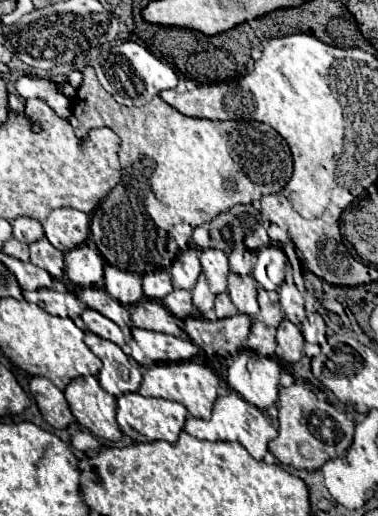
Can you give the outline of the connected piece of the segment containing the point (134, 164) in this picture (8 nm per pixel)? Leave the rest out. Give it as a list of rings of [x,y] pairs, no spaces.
[[[83,68],[83,84],[77,90],[77,98],[73,102],[71,124],[75,135],[83,140],[93,128],[111,128],[121,138],[119,160],[123,168],[123,180],[119,186],[109,192],[109,196],[101,202],[101,206],[93,212],[91,218],[91,234],[95,246],[103,254],[103,258],[121,270],[147,274],[147,272],[169,272],[171,256],[167,252],[167,234],[169,242],[173,242],[173,256],[185,250],[190,244],[191,234],[197,226],[211,222],[219,216],[219,212],[227,212],[237,204],[251,204],[265,194],[277,194],[285,188],[293,174],[293,156],[285,138],[275,132],[271,126],[261,122],[213,122],[201,118],[189,118],[171,108],[161,96],[155,96],[151,102],[139,108],[129,108],[117,104],[115,98],[99,84],[93,68]]]

